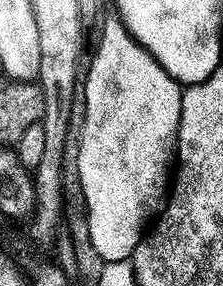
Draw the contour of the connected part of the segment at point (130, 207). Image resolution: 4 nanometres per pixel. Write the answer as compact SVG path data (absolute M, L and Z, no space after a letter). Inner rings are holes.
M104 21L98 37L99 46L87 73L87 82L81 85L85 115L77 168L83 201L87 204L87 237L100 262L106 263L125 261L134 254L149 222L162 210L169 196L169 174L177 153L183 89L159 66L144 45L136 43L122 21Z

